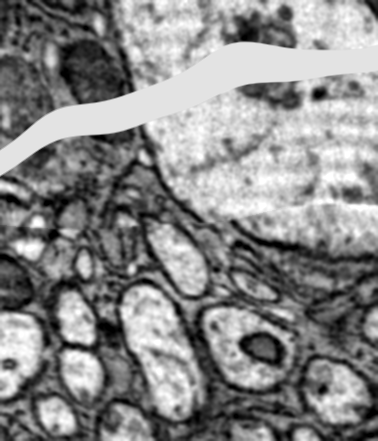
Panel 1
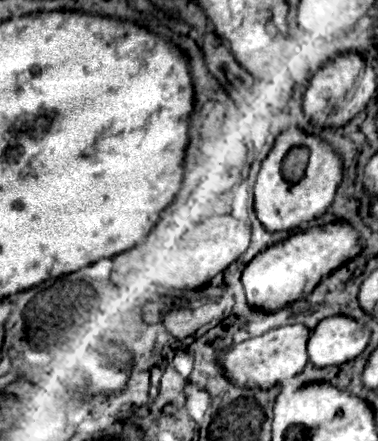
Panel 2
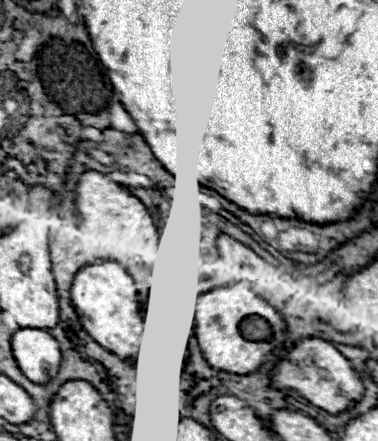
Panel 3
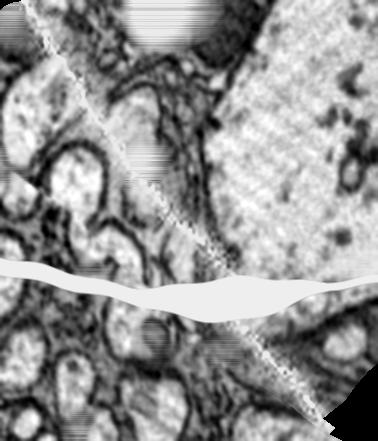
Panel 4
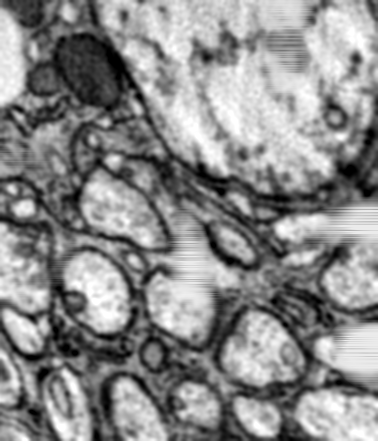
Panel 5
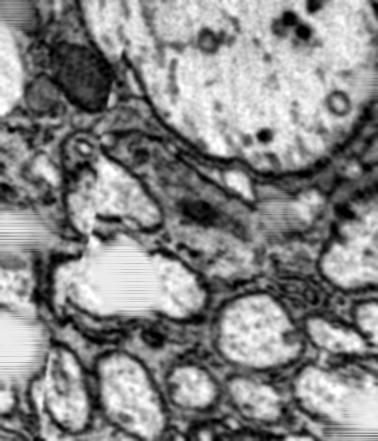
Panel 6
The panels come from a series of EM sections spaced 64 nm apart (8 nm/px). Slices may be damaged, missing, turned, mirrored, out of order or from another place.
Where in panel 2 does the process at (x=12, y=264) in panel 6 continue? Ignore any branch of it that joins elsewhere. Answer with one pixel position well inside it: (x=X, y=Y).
(x=263, y=360)

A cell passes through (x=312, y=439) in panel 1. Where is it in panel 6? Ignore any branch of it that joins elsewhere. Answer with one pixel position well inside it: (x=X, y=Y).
(x=261, y=402)

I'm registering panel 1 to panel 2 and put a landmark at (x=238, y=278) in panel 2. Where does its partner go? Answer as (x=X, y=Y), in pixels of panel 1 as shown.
(x=142, y=273)

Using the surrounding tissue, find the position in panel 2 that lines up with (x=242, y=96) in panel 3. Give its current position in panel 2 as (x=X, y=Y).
(x=60, y=189)

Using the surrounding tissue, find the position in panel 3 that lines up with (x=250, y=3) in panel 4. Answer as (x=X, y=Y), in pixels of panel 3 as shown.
(x=68, y=38)

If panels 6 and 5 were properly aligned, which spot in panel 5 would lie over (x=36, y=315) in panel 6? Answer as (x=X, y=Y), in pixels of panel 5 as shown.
(x=38, y=301)

